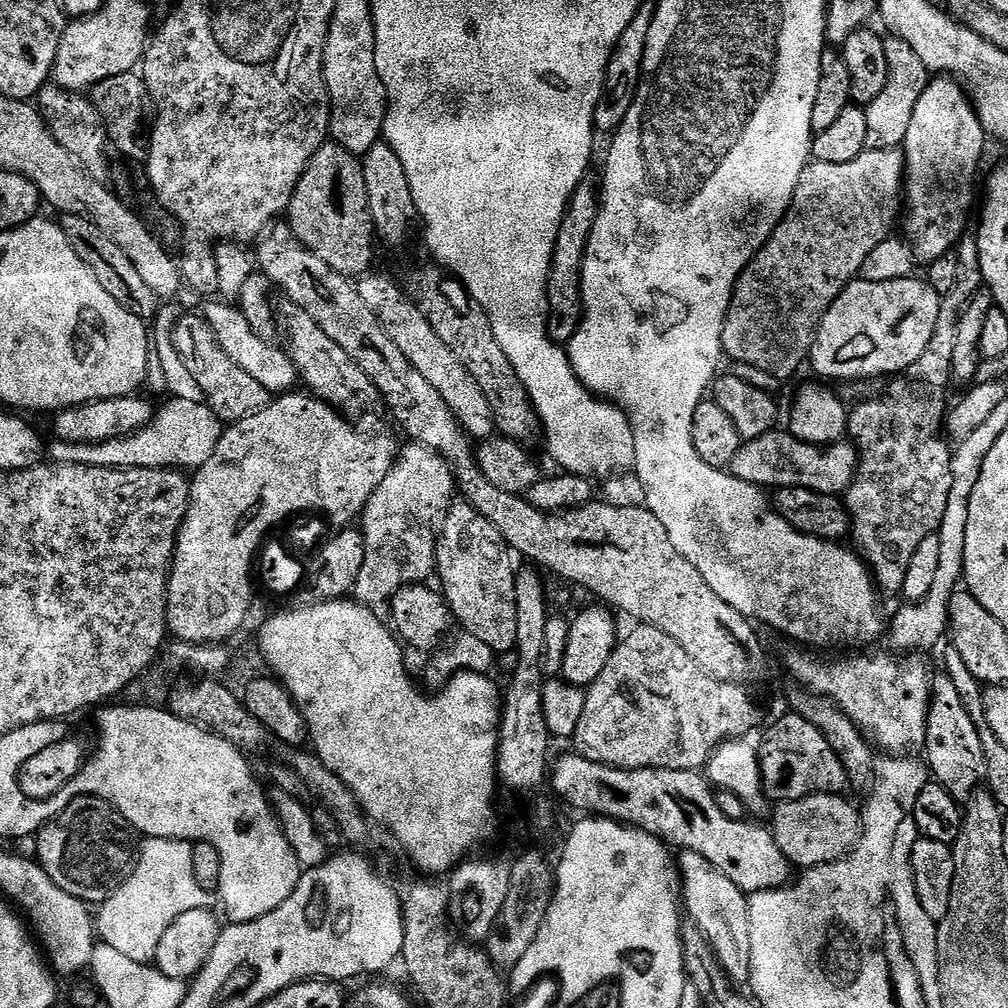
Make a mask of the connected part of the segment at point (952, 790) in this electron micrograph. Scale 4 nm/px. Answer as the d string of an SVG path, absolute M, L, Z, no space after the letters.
M946 674L932 677L932 700L928 704L926 738L923 745L928 748L926 767L931 779L941 784L955 800L971 800L988 775L986 754L982 750L982 738L978 738L978 726L974 726L974 718L970 718L966 702L962 702L957 687Z

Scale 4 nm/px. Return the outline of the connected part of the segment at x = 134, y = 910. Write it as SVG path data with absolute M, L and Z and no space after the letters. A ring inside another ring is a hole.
M148 838L139 845L136 868L130 878L109 900L99 905L94 923L99 939L114 946L134 962L152 964L158 954L162 934L170 930L174 918L182 918L186 910L211 909L214 896L194 876L192 844L187 840Z

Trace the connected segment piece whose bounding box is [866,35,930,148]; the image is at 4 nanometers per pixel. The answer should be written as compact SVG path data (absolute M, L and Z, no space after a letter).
M889 35L884 41L886 62L890 66L890 74L886 78L886 86L882 94L874 98L874 102L866 105L866 142L868 148L900 148L906 138L906 130L910 130L910 118L914 118L914 106L918 106L918 98L922 98L922 90L926 90L930 79L928 67L914 54L910 42L900 36Z

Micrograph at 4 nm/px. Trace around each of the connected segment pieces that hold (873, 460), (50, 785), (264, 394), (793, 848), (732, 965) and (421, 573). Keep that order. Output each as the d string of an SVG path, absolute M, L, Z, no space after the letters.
M965 235L958 245L958 251L960 253L958 282L954 282L954 290L943 293L940 302L940 321L934 326L934 334L930 338L928 349L920 355L918 362L910 369L911 375L916 375L917 382L924 384L920 388L920 396L880 396L877 400L862 401L856 409L853 407L848 413L848 436L862 449L858 471L846 493L850 517L850 540L853 540L851 543L855 545L864 563L868 565L872 579L876 581L876 587L881 593L903 593L906 570L914 559L914 553L922 543L922 538L939 533L942 514L946 514L946 501L950 499L952 481L950 462L953 449L942 435L946 428L943 388L952 380L958 322L962 322L962 314L973 296L985 287L976 236Z
M99 714L85 722L84 728L71 728L67 723L60 723L60 736L56 740L44 744L44 748L32 752L25 760L20 760L16 767L16 792L28 800L28 804L48 804L48 800L56 800L64 788L72 788L88 768L92 768L92 760L96 760L96 747L104 744L104 719Z
M181 315L176 323L174 334L174 346L178 346L178 354L182 354L182 362L186 362L186 370L194 374L198 386L202 386L202 394L212 413L221 422L235 422L254 414L258 409L266 407L270 402L270 394L262 382L250 378L230 354L222 348L214 330L210 330L208 321L203 315Z
M818 792L800 800L785 799L784 805L775 809L776 825L771 825L770 831L776 837L782 854L786 854L793 865L804 870L816 868L820 864L840 860L856 847L860 841L862 812L844 798L840 794Z
M684 850L679 853L678 867L682 879L682 896L686 910L692 914L693 923L698 925L710 942L716 957L728 979L733 982L747 981L752 975L752 947L750 946L750 910L748 896L718 866L698 852Z
M408 442L393 464L390 474L374 490L362 513L362 531L366 558L362 562L362 570L358 573L358 582L354 589L355 599L362 604L377 606L387 605L398 590L407 584L419 584L429 579L436 570L436 542L440 526L444 522L448 509L454 503L452 491L457 491L453 465L432 448L424 444Z

